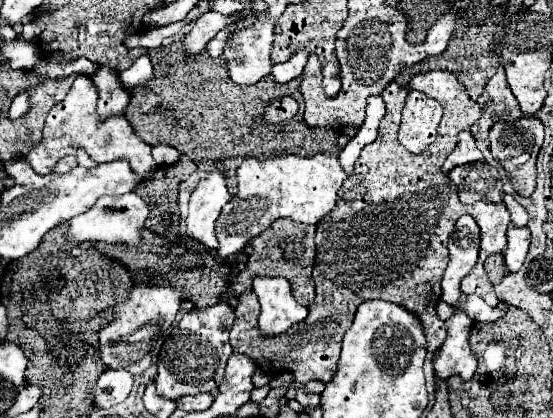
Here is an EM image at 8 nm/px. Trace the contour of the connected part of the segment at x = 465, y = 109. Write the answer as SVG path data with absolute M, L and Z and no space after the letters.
M436 72L436 100L444 106L444 116L440 124L440 132L436 136L436 142L432 142L426 152L414 156L410 154L400 142L398 142L398 126L400 126L400 114L404 108L406 100L406 88L400 88L396 82L390 82L384 92L382 92L384 104L386 104L386 114L384 120L380 122L380 132L378 138L362 148L362 154L356 162L356 170L350 178L344 180L342 188L338 190L338 202L334 210L322 218L316 224L316 262L314 262L314 284L316 284L316 298L314 304L310 306L308 318L300 324L294 324L288 332L278 334L274 338L264 338L260 336L256 324L258 324L258 314L260 314L260 304L258 296L254 292L246 292L240 300L238 306L234 308L236 320L230 330L230 344L234 352L242 352L248 358L254 360L254 364L266 374L266 376L280 376L282 372L292 372L293 382L299 386L298 393L307 393L302 387L311 380L318 380L326 384L334 372L334 364L338 364L340 356L340 344L342 336L346 330L352 326L352 318L356 314L356 308L372 298L382 298L388 302L396 302L404 306L408 312L412 312L420 322L426 332L426 342L428 342L428 352L434 352L436 348L442 346L446 338L446 328L444 322L436 315L434 304L440 298L440 280L444 274L444 268L449 261L449 251L446 248L452 230L454 229L454 220L458 220L462 214L470 214L478 226L480 226L480 236L482 236L482 254L478 258L478 264L474 266L472 272L462 280L460 290L464 294L478 294L486 304L498 306L498 298L494 294L494 288L484 272L484 260L490 254L504 252L506 248L506 230L508 230L508 210L506 206L500 204L488 204L488 202L476 202L474 206L464 206L458 200L456 186L448 176L442 174L442 164L446 156L456 148L458 134L462 130L470 130L478 120L482 118L482 108L478 102L470 100L466 88L456 80L452 72Z

